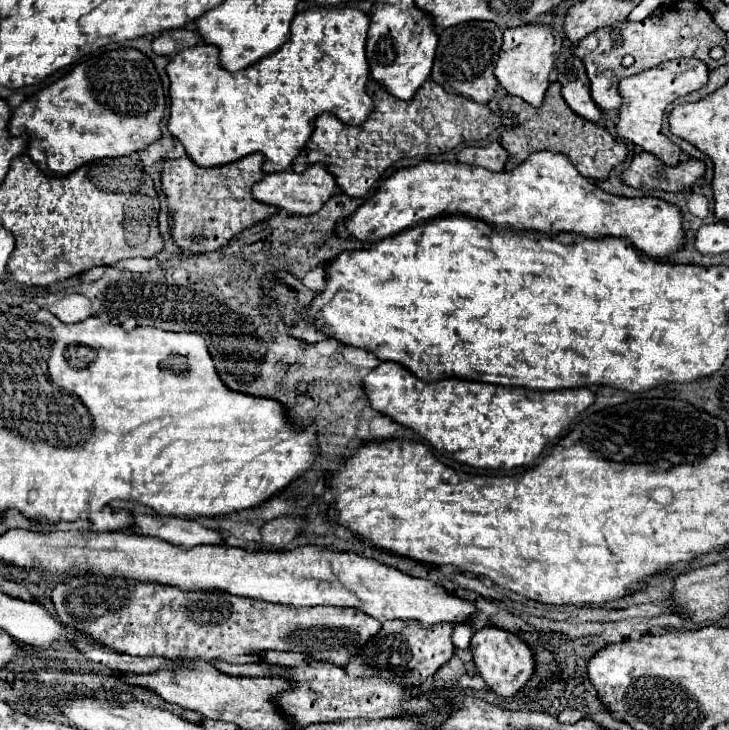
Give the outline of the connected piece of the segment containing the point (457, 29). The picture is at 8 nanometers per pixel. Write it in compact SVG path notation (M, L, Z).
M468 21L448 27L440 33L430 77L450 93L464 95L476 103L488 103L498 87L494 63L498 61L500 47L502 47L502 29L496 23Z

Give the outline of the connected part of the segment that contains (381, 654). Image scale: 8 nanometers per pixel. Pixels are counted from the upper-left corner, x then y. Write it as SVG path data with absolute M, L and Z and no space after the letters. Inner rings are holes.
M384 621L380 633L366 643L356 659L352 659L344 669L352 677L396 677L410 673L410 683L420 683L432 677L444 663L448 663L456 651L452 643L452 623L438 623L434 627L422 627L414 621Z

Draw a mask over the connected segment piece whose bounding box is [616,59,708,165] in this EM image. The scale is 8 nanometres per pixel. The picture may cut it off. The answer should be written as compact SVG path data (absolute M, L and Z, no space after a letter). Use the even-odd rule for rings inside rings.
M698 59L664 61L654 69L648 69L648 71L642 71L638 75L622 79L620 95L624 101L622 101L620 115L618 115L620 121L616 125L618 135L640 145L644 151L656 155L662 163L676 165L680 161L682 149L662 133L664 111L674 99L684 97L684 95L700 89L702 85L706 85L706 81L708 81L708 67L706 67L706 63L702 63Z

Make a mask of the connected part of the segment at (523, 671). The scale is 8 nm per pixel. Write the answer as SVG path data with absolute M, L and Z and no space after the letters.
M494 625L476 629L470 641L470 649L474 655L478 675L498 695L504 695L504 697L516 695L518 691L522 691L522 687L526 687L526 683L536 671L536 659L534 659L534 653L530 651L530 645L524 643L516 633L506 629L500 629Z

